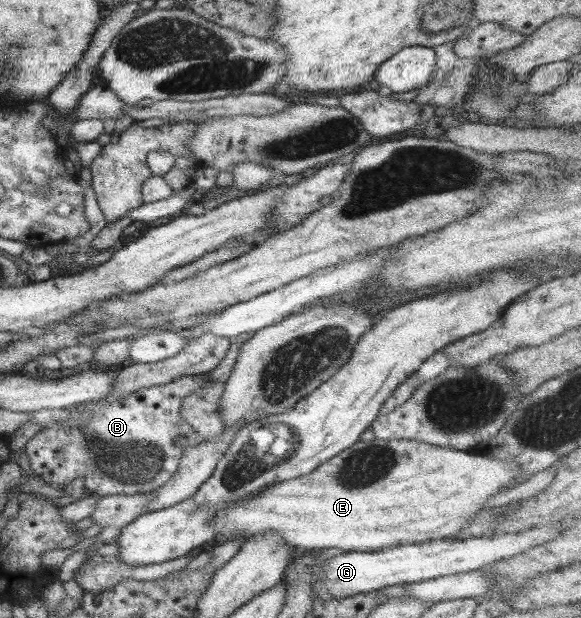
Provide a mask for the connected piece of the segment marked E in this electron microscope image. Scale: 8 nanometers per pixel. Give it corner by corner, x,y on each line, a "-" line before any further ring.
356,440
330,461
321,463
314,472
266,486
234,501
234,505
227,505
210,524
216,531
216,542
231,541
238,536
243,542
267,531
276,533
299,551
372,552
387,546
453,537
472,521
491,496
505,490
516,479
515,475
517,465
513,461
497,461
419,440

